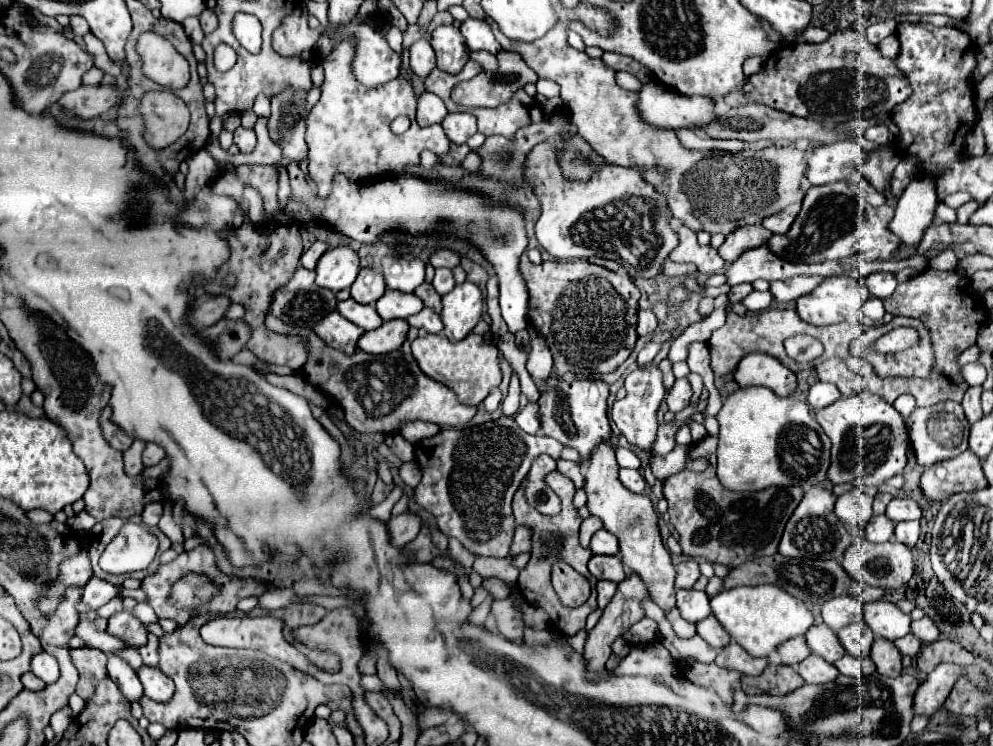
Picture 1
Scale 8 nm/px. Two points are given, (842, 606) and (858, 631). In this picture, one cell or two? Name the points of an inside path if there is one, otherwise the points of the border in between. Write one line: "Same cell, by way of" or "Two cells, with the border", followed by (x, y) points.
Two cells, with the border (836, 632), (846, 627), (846, 625), (854, 623), (854, 621), (862, 621), (862, 605), (860, 605), (861, 602)

